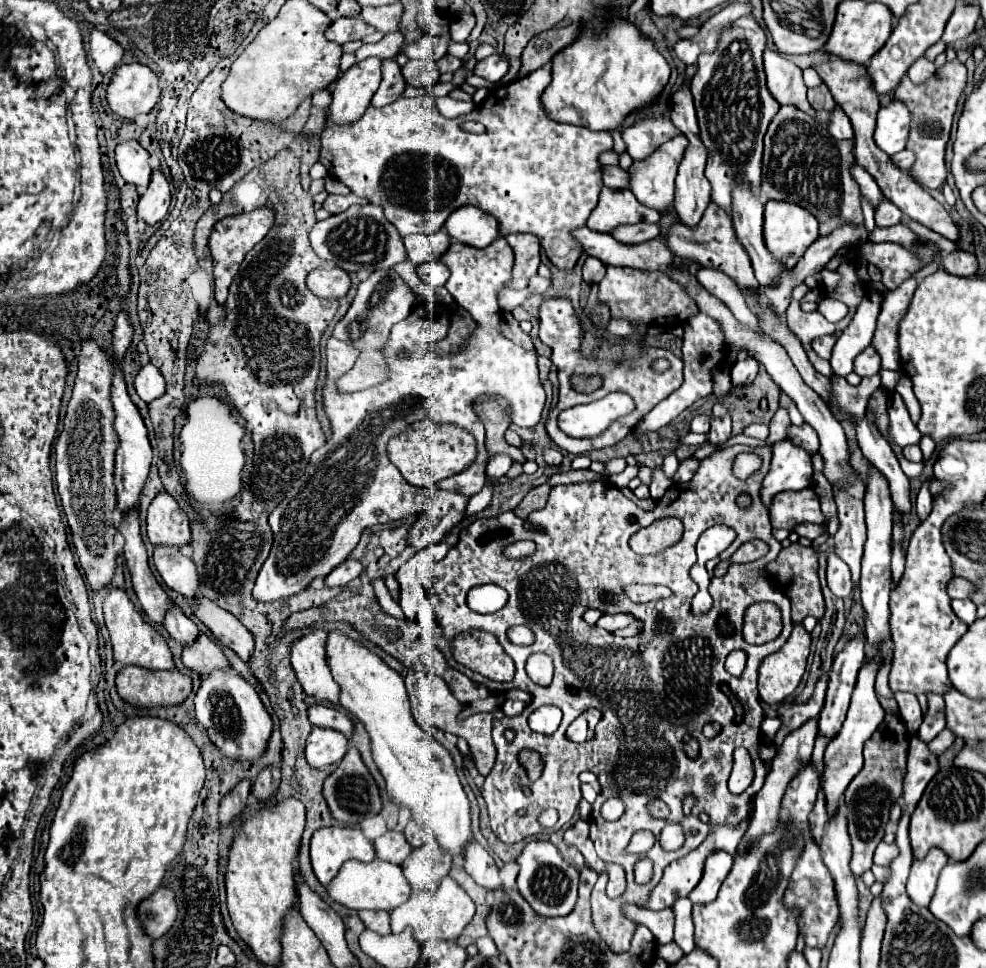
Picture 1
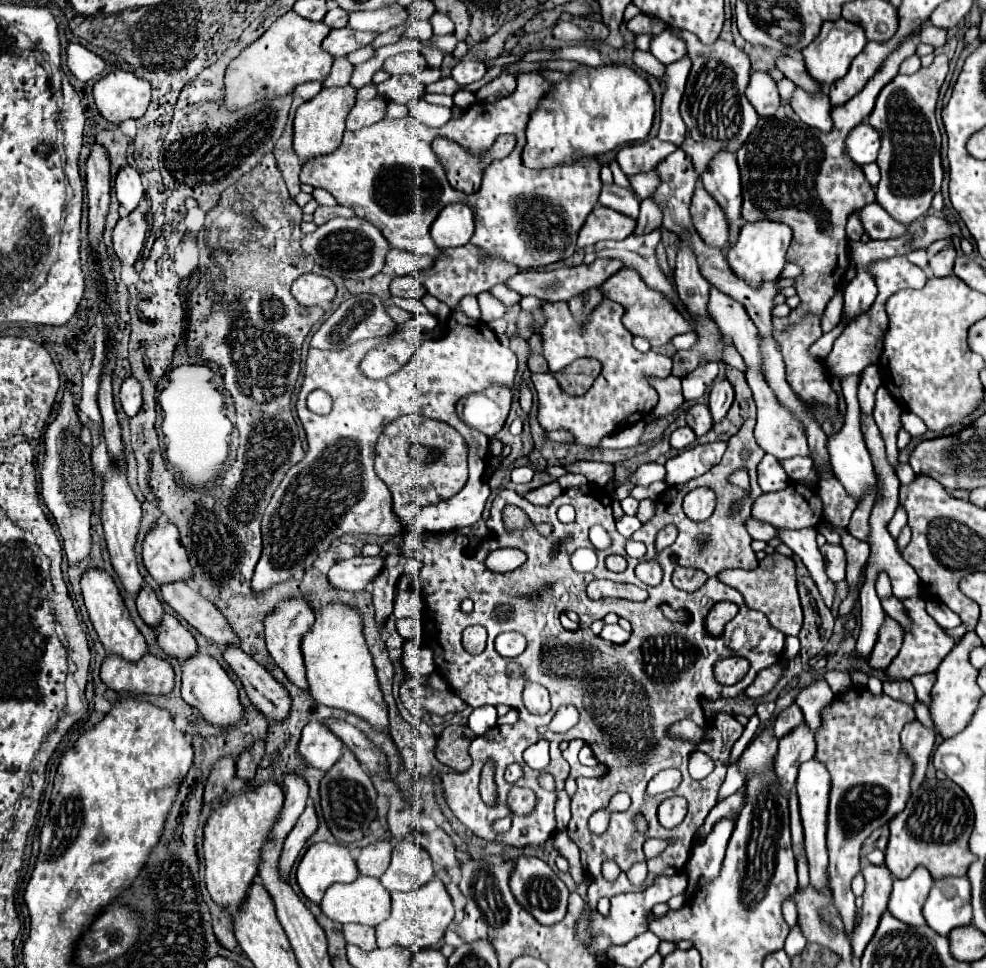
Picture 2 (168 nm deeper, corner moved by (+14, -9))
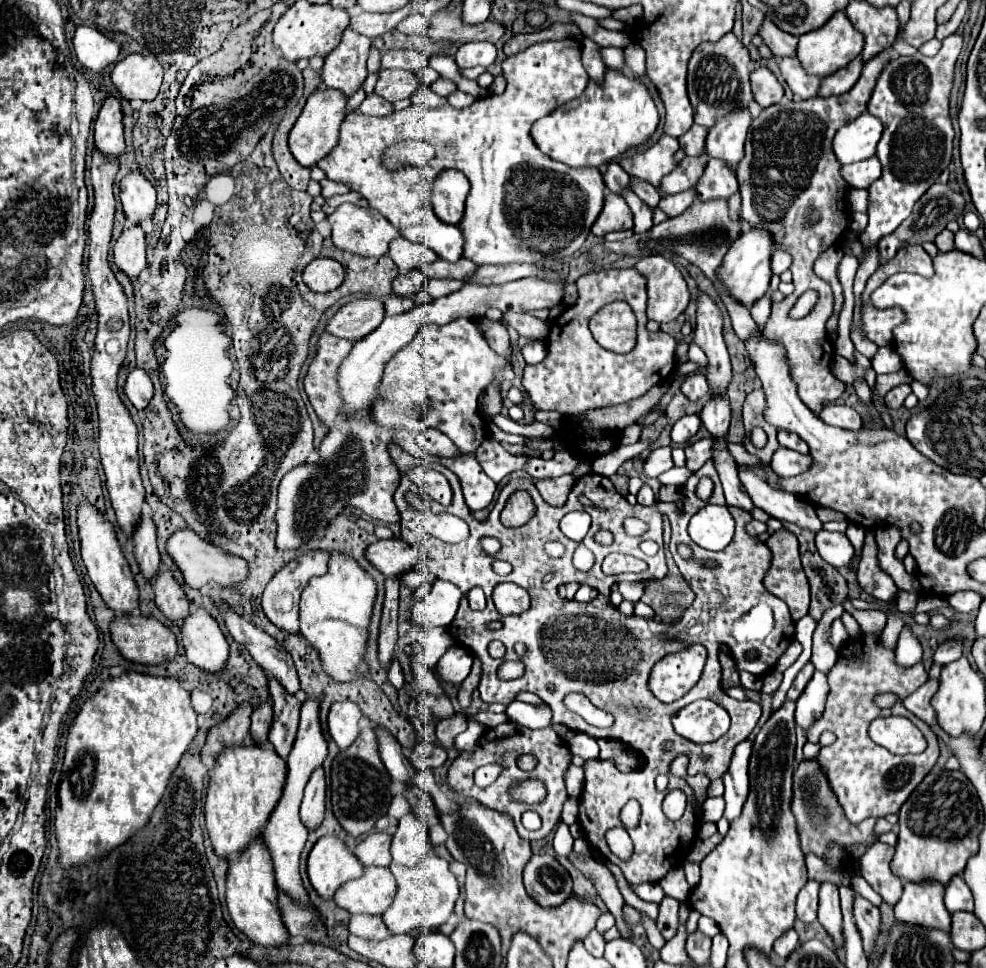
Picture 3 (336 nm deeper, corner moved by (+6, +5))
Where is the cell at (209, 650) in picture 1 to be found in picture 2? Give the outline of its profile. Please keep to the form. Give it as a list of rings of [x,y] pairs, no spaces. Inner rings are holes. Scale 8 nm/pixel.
[[[165,615],[163,623],[157,627],[157,643],[179,663],[185,663],[185,659],[197,655],[195,637],[173,615]]]

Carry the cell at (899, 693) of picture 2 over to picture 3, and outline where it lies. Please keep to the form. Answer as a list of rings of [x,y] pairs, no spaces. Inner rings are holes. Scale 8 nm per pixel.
[[[905,625],[905,627],[901,629],[901,633],[899,633],[895,653],[897,653],[897,663],[899,663],[901,667],[911,667],[911,665],[915,665],[915,663],[921,661],[923,647],[921,647],[921,643],[917,641],[917,637],[913,635],[913,631],[911,631],[909,625]]]

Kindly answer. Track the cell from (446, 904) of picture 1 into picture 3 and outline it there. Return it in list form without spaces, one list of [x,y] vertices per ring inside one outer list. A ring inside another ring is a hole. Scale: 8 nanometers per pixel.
[[[435,853],[419,861],[413,869],[401,867],[397,863],[389,865],[391,873],[397,881],[397,895],[391,907],[383,913],[383,921],[391,933],[409,933],[415,929],[435,929],[443,925],[453,913],[455,901],[459,897],[459,883],[455,875],[449,871],[449,863]]]

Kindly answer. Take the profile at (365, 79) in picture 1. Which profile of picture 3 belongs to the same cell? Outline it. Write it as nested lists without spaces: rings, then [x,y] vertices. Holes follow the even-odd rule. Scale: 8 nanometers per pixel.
[[[319,87],[317,93],[313,93],[307,99],[303,113],[299,115],[289,133],[289,151],[301,167],[311,169],[313,165],[317,165],[317,161],[321,161],[333,151],[333,147],[339,141],[341,121],[345,119],[345,105],[347,101],[341,93],[337,93],[337,89],[325,89],[325,87]]]

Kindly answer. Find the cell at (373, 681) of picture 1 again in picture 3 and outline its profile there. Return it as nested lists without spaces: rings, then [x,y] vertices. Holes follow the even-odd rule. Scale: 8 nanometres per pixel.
[[[333,553],[327,567],[325,575],[309,579],[301,593],[301,633],[319,651],[323,669],[345,683],[357,679],[359,673],[367,675],[363,653],[377,589],[373,577],[349,555]]]

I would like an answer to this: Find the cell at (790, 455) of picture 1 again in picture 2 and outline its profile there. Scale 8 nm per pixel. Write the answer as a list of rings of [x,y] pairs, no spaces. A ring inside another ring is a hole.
[[[765,455],[763,461],[759,463],[759,485],[763,493],[773,493],[781,491],[789,485],[789,477],[781,463],[773,455]]]

